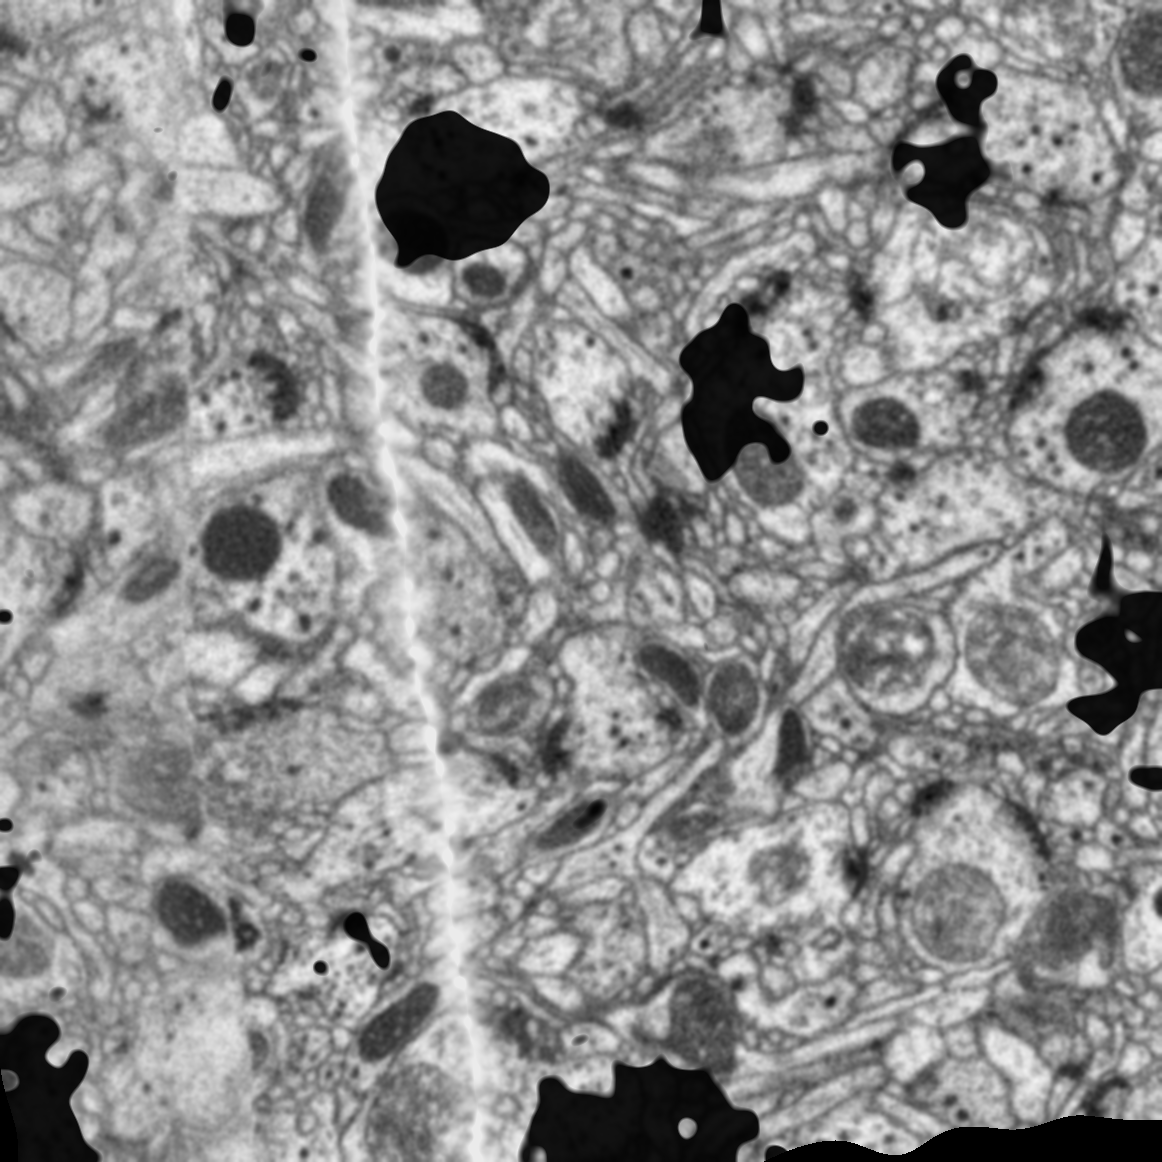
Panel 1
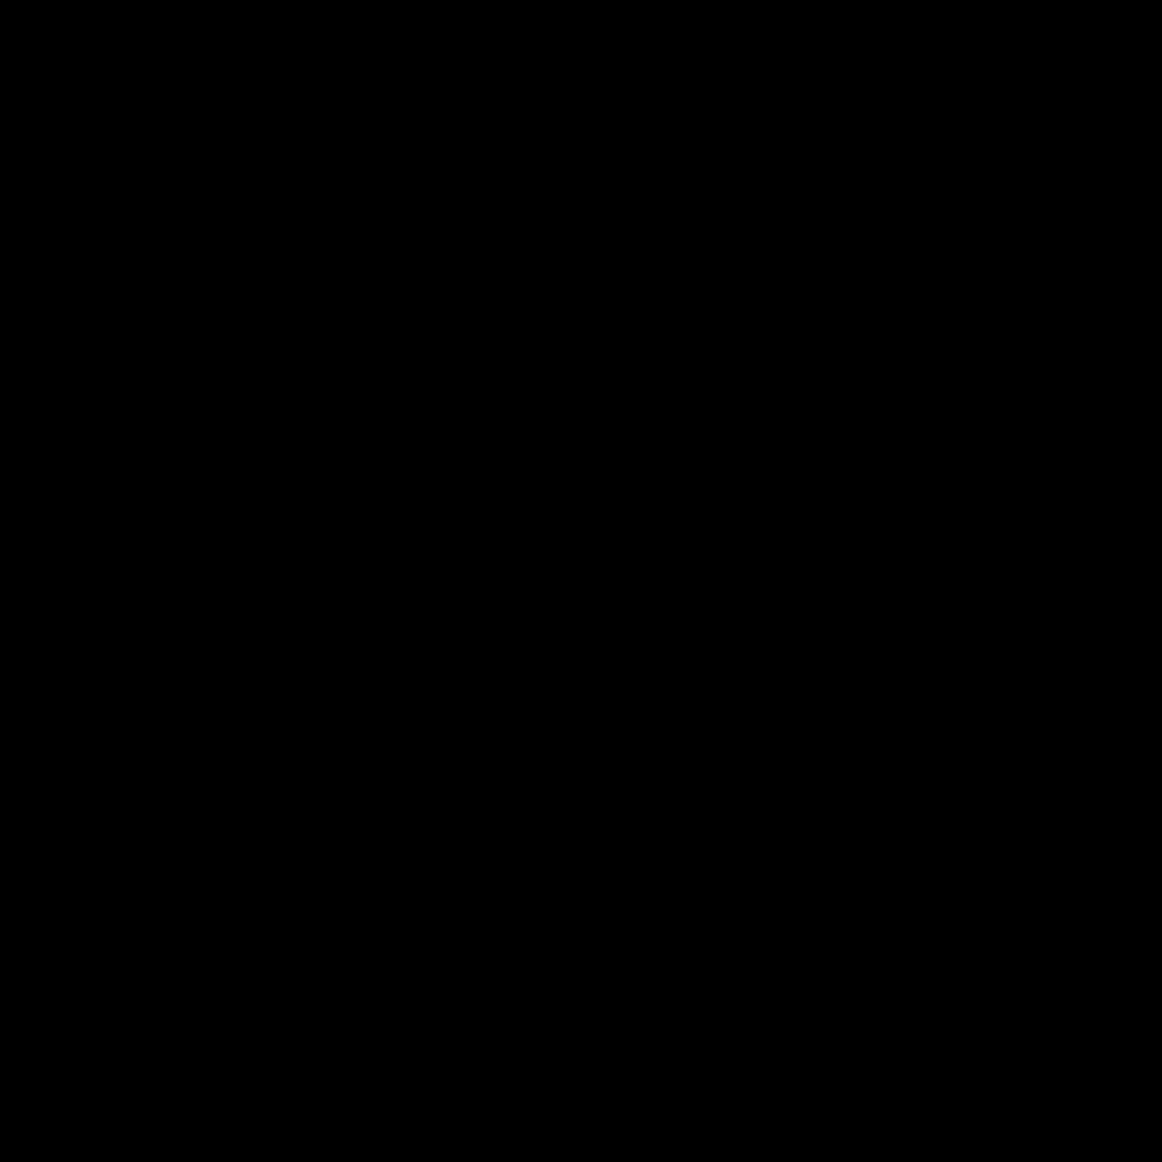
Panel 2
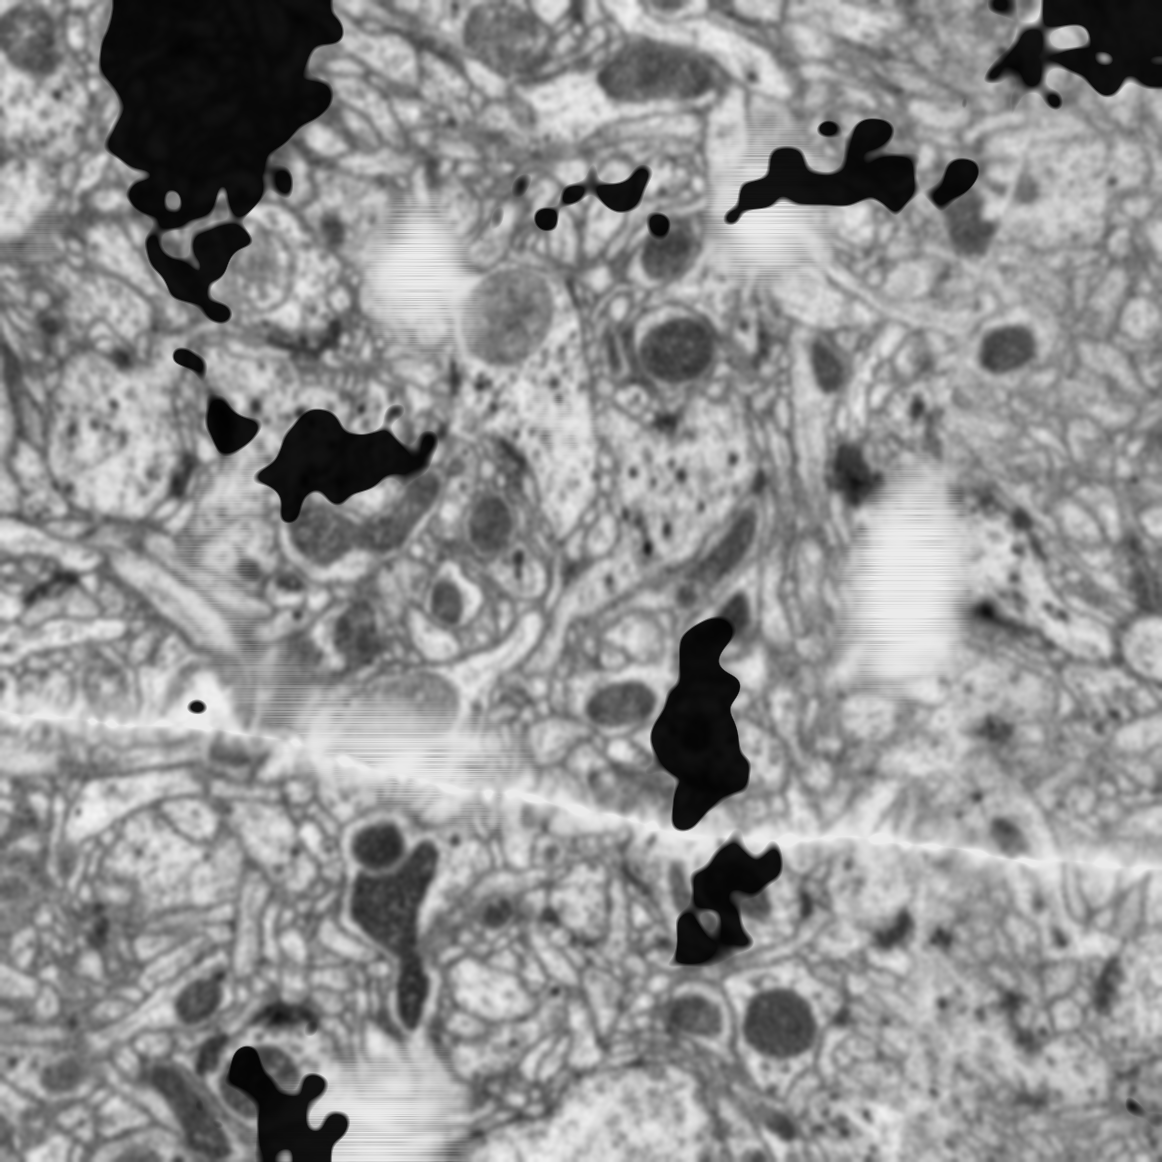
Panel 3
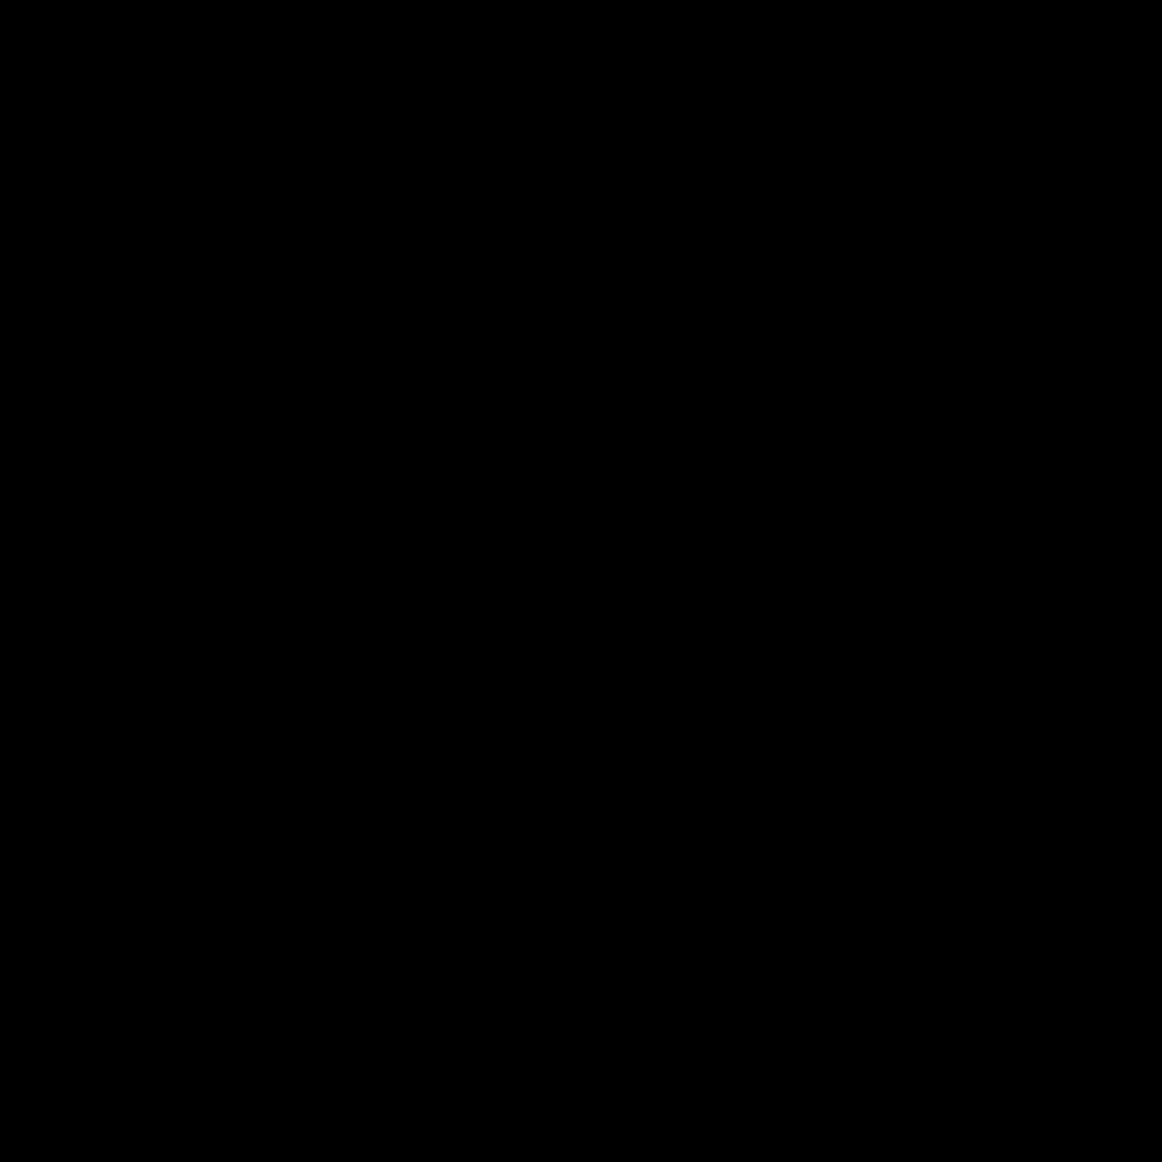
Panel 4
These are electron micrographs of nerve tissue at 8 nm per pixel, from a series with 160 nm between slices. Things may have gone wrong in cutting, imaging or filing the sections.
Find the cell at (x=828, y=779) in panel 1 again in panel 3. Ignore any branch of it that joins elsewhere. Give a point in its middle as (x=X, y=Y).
(x=266, y=834)

